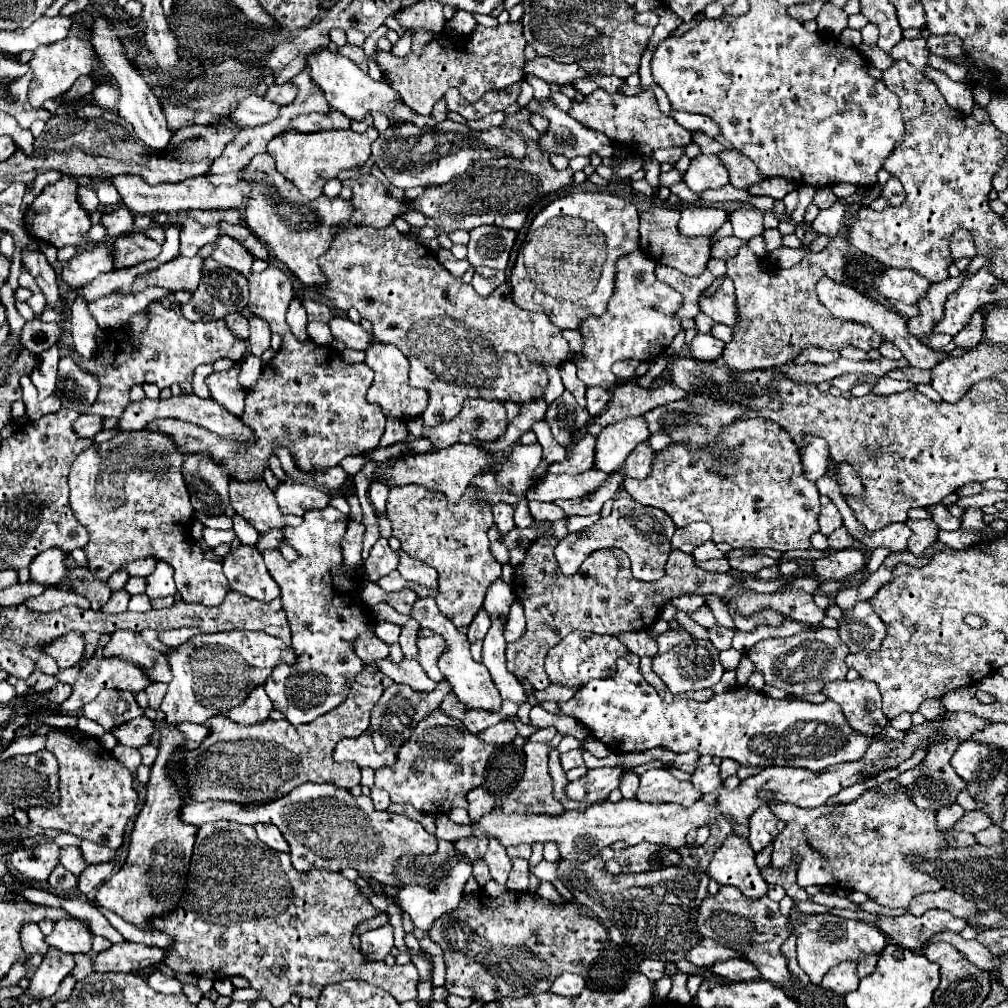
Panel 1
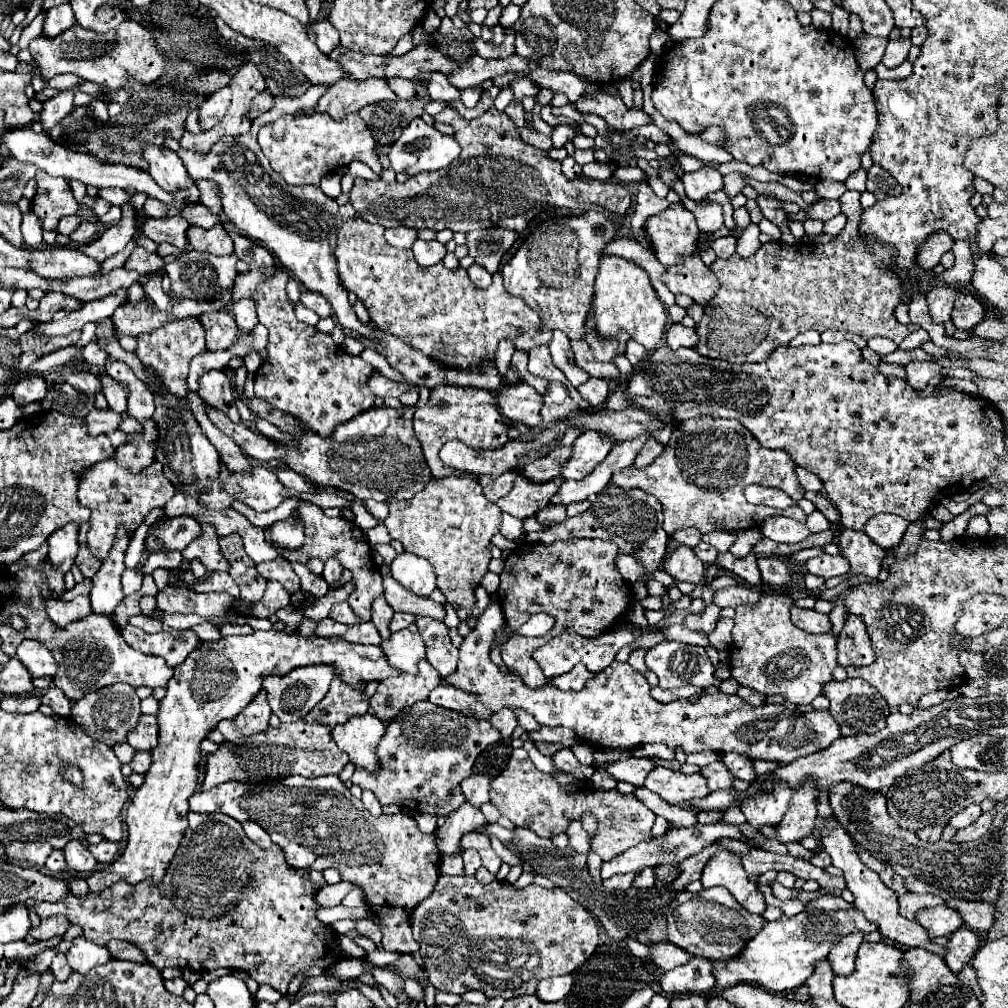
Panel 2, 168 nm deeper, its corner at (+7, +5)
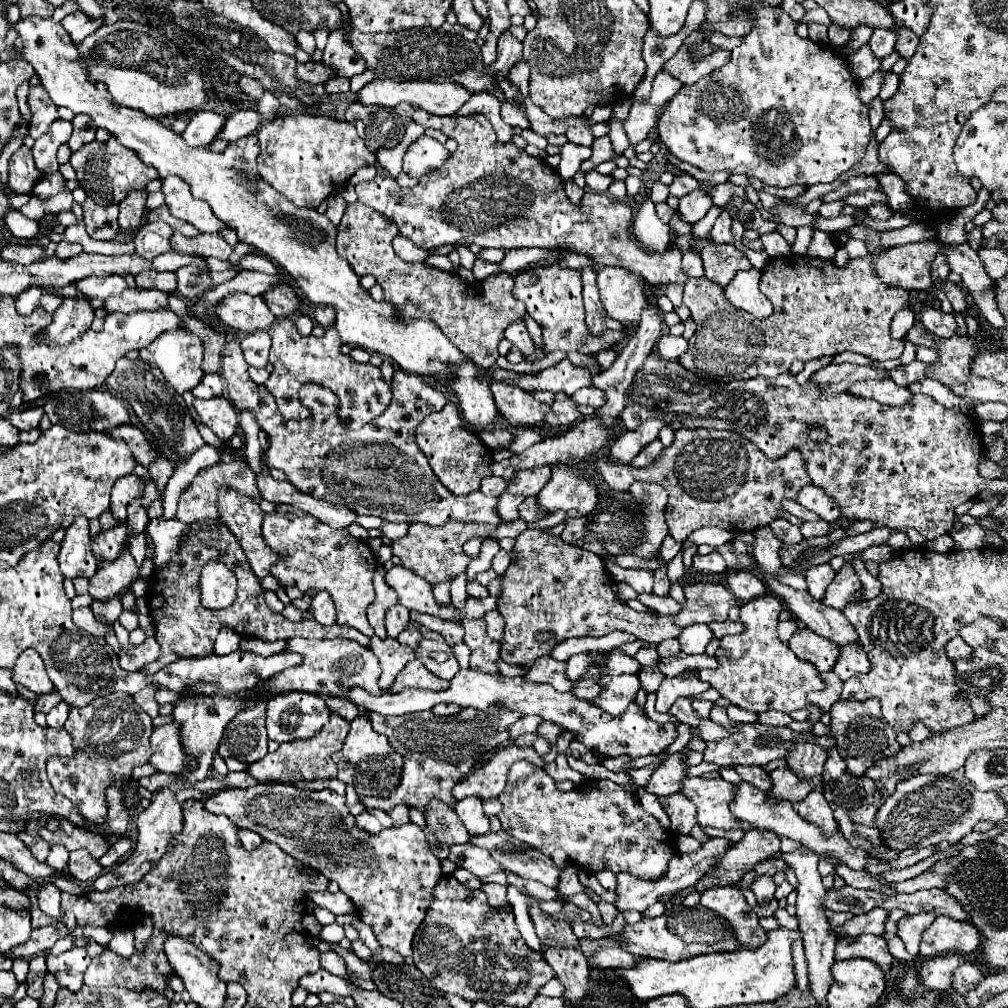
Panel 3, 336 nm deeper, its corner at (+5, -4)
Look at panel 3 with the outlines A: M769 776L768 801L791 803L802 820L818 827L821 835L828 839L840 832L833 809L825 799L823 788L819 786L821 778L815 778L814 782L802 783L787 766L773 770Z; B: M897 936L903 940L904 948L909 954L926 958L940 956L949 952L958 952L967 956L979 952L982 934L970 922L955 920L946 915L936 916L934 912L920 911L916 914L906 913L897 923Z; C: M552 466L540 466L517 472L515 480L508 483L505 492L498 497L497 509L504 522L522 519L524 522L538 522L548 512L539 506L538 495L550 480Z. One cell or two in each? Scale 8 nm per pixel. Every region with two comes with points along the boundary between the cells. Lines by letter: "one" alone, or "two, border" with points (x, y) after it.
A: two, border (818, 785), (806, 796), (793, 804)
B: two, border (936, 916), (921, 933), (920, 953)
C: two, border (537, 497), (529, 496), (518, 507), (519, 517)

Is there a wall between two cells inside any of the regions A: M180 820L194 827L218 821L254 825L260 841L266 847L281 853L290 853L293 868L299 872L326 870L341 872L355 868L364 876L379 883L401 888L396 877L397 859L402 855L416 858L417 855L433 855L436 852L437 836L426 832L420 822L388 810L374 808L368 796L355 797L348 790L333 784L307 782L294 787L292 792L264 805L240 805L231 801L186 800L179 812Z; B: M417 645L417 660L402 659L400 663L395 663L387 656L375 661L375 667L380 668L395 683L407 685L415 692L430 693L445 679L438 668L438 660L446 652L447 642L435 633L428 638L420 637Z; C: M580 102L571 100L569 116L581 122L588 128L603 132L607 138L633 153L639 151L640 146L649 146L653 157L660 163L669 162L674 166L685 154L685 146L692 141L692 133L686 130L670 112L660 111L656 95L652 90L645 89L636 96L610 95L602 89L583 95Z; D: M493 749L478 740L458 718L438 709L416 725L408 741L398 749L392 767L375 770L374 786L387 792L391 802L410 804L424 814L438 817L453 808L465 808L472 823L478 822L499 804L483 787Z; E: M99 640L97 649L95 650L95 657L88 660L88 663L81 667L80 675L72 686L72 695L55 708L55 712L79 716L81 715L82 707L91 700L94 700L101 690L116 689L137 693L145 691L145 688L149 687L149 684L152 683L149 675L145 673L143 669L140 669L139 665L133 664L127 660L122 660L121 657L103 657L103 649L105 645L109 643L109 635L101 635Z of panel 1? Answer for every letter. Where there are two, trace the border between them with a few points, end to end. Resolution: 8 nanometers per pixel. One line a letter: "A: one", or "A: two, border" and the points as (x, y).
A: two, border (254, 825), (258, 822), (274, 824), (289, 845), (290, 852)
B: two, border (417, 660), (425, 673), (431, 679), (438, 682)
C: two, border (684, 147), (661, 147), (652, 152)
D: two, border (482, 785), (474, 787), (465, 796), (468, 804), (467, 809)
E: one

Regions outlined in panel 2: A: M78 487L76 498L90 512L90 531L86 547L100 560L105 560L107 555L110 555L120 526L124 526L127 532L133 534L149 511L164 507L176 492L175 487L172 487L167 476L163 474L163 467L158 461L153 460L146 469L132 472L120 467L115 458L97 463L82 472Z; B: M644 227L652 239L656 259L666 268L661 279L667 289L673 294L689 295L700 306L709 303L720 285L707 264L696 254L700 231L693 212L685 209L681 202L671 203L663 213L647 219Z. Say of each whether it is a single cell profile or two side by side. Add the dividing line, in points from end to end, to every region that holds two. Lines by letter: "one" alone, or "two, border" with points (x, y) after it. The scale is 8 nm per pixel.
A: one
B: two, border (695, 254), (690, 253), (673, 265), (665, 267)

